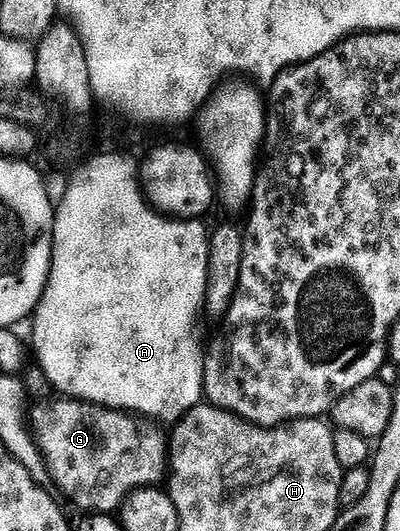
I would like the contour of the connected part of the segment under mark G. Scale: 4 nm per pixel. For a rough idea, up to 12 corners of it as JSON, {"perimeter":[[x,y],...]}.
{"perimeter":[[89,401],[28,425],[49,480],[113,514],[163,480],[168,445]]}

